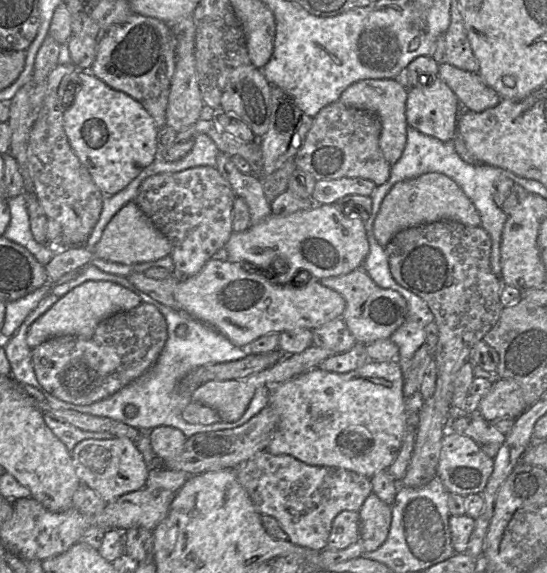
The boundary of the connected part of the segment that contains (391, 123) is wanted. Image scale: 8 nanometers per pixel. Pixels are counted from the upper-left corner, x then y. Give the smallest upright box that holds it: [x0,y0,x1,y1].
[338,78,408,165]

